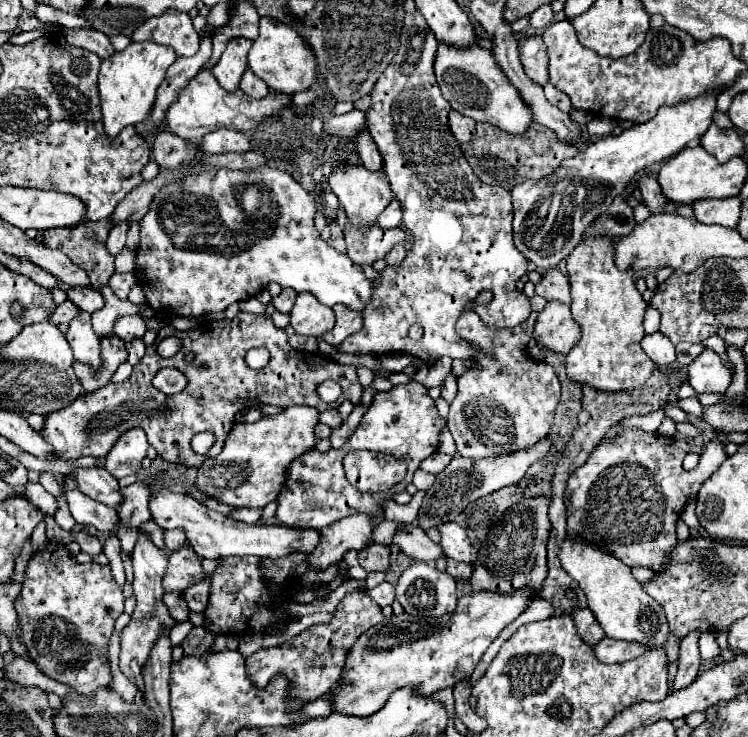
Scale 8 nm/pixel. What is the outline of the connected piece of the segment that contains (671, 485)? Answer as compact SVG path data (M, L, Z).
M624 430L620 438L598 444L586 464L574 470L566 484L564 502L568 536L612 552L630 568L646 566L664 570L668 550L678 544L676 520L688 498L698 494L704 480L728 458L720 432L710 440L710 448L704 448L700 464L690 472L682 468L682 460L688 452L688 442L644 430Z

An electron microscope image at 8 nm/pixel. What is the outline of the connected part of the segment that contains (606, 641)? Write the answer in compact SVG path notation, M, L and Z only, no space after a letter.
M602 638L596 646L592 646L592 650L596 652L596 658L604 664L618 664L618 662L634 660L646 652L642 644L612 640L612 638Z

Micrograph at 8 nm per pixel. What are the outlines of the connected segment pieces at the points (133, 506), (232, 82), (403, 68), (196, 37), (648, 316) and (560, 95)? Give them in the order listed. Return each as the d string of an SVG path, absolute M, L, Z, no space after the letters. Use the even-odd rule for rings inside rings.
M134 482L122 488L120 496L124 498L124 502L116 508L116 514L120 514L120 522L124 522L124 526L132 526L136 530L150 520L148 510L150 486L146 482Z
M234 38L228 42L220 62L212 68L212 74L220 82L220 86L228 92L234 92L240 86L240 78L248 68L248 50L252 48L252 40Z
M406 12L404 16L404 26L402 26L402 34L400 34L400 48L396 52L396 56L392 58L392 62L386 66L386 70L380 74L376 86L372 88L370 92L370 98L372 98L372 104L370 104L370 110L366 112L366 118L368 118L368 134L372 136L372 140L376 142L378 150L380 150L380 156L382 156L382 162L384 162L384 172L388 174L390 178L390 184L392 184L392 190L394 190L394 196L402 202L402 210L404 210L404 226L408 230L412 230L414 234L414 246L412 250L406 254L404 262L400 266L386 266L382 272L380 272L380 282L374 282L374 290L372 290L372 298L368 302L368 306L364 308L364 328L352 336L348 336L340 346L336 346L338 352L344 352L344 354L354 354L354 356L366 356L366 354L372 354L372 356L382 356L382 354L388 354L388 352L406 352L406 354L412 354L416 358L420 358L422 362L436 362L440 360L442 356L450 356L452 360L456 358L476 358L476 352L478 348L470 342L464 342L456 330L454 330L454 324L456 320L460 318L462 312L466 310L474 310L478 312L478 316L482 318L482 322L486 326L492 326L492 328L514 328L518 324L522 324L528 316L530 316L530 298L524 296L524 292L520 292L514 282L526 274L526 266L528 266L528 260L518 252L518 248L514 246L512 242L512 202L510 202L510 192L506 192L504 188L500 186L488 186L484 182L480 182L480 178L476 178L476 174L472 172L468 160L464 158L462 150L460 150L460 144L456 142L450 126L448 126L448 112L450 112L450 104L444 100L444 96L440 94L440 88L436 84L436 78L434 78L434 56L436 56L436 38L432 34L432 30L428 30L428 24L424 22L424 16L420 12ZM480 290L492 290L494 292L494 300L490 306L480 306L480 304L472 304L478 296ZM412 324L420 324L424 328L424 336L420 340L410 340L408 338L408 330Z
M166 10L158 18L148 18L132 34L132 42L152 40L176 50L178 56L194 56L200 46L200 34L194 30L186 12Z
M648 306L644 317L644 329L646 334L659 331L660 313L653 307Z
M546 82L546 84L544 84L544 94L546 94L548 102L550 102L550 104L554 104L554 106L558 106L562 112L570 112L570 110L572 110L570 98L568 98L564 92L556 90L550 82Z

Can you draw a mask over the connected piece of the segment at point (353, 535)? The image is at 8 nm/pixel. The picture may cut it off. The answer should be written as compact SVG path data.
M356 514L334 522L322 530L324 538L320 538L320 546L308 556L312 566L326 570L332 562L338 562L348 550L364 550L372 542L372 518L368 514Z

